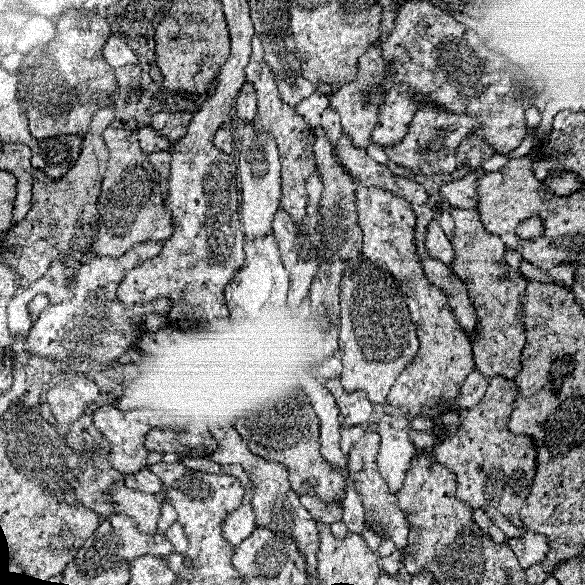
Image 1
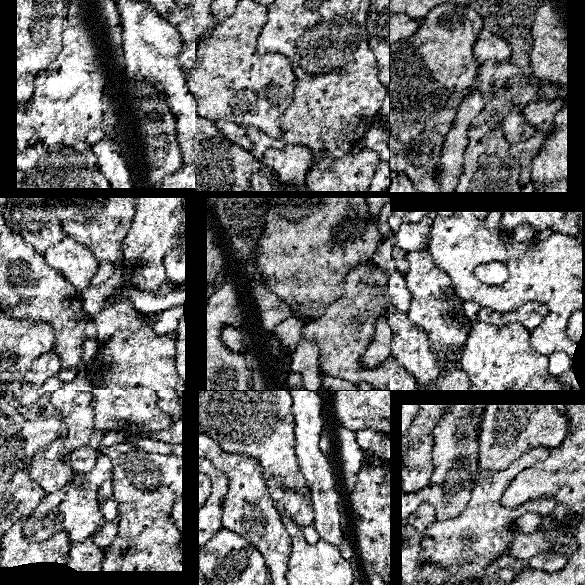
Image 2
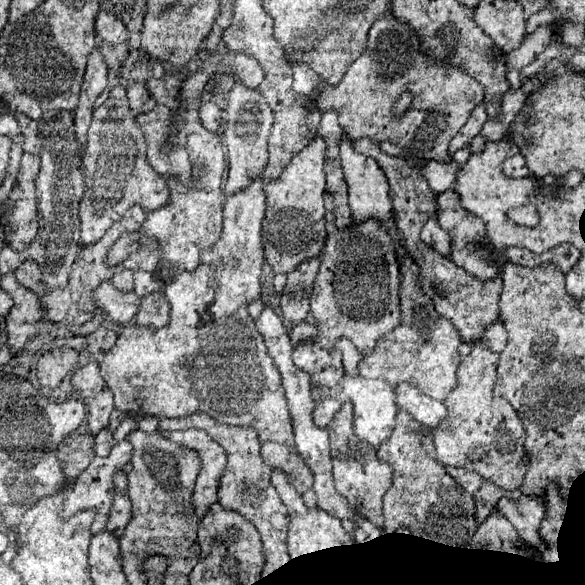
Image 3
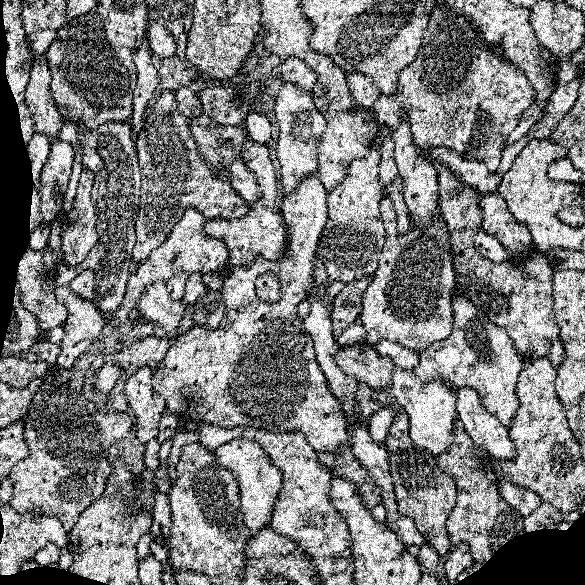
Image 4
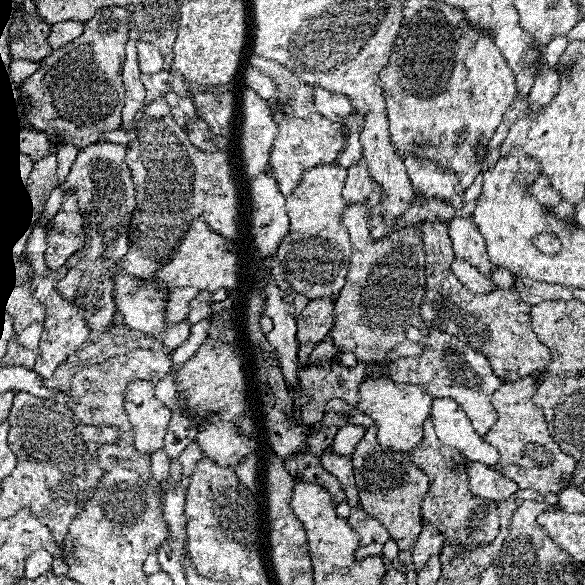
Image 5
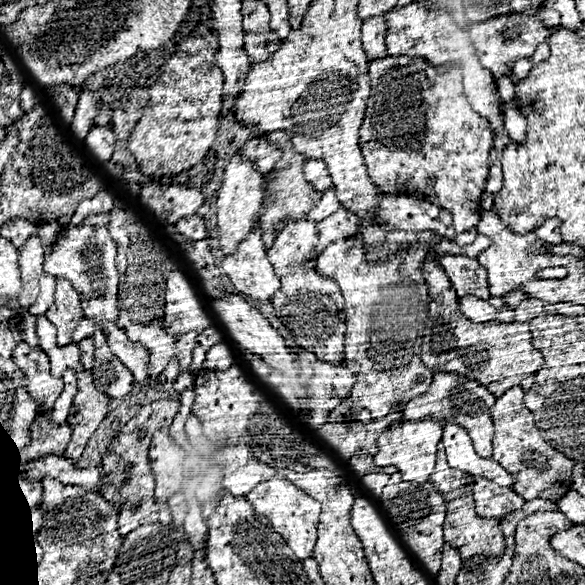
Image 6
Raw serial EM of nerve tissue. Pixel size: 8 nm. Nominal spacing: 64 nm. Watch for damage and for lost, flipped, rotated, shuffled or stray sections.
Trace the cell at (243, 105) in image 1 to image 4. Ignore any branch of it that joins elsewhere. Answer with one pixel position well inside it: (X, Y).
(293, 71)

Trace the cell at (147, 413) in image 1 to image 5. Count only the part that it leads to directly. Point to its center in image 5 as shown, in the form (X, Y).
(148, 416)

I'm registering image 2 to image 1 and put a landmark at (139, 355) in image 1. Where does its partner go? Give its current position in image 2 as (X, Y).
(517, 561)

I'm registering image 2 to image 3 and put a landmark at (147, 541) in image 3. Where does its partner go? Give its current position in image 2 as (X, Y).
(130, 555)

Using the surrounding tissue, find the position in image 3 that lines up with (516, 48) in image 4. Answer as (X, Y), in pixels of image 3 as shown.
(461, 41)

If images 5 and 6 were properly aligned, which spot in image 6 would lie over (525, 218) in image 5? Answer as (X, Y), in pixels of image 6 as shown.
(533, 257)

